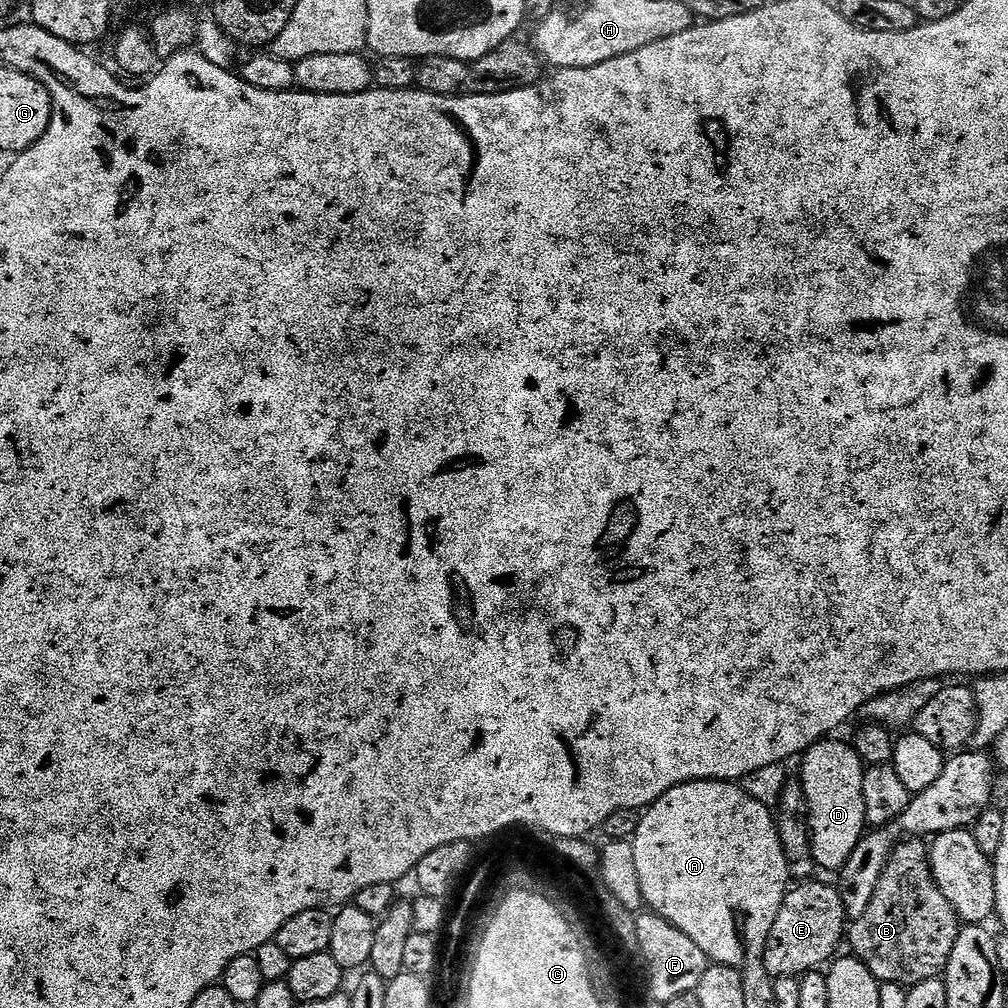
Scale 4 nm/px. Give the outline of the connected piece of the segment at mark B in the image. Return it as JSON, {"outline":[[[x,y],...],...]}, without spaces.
{"outline":[[[927,859],[920,860],[913,868],[908,868],[905,872],[893,872],[888,870],[884,873],[880,880],[879,888],[873,896],[873,900],[870,901],[867,907],[860,912],[860,921],[856,925],[851,925],[850,928],[850,940],[852,936],[852,948],[851,951],[854,953],[857,960],[863,960],[866,967],[873,972],[877,980],[883,982],[885,985],[888,984],[906,984],[905,986],[913,986],[922,984],[924,980],[930,980],[934,978],[940,978],[945,975],[948,963],[950,962],[950,954],[954,950],[956,945],[956,939],[960,933],[962,927],[962,921],[959,916],[956,915],[954,906],[946,898],[944,891],[940,889],[940,885],[930,867]]]}

